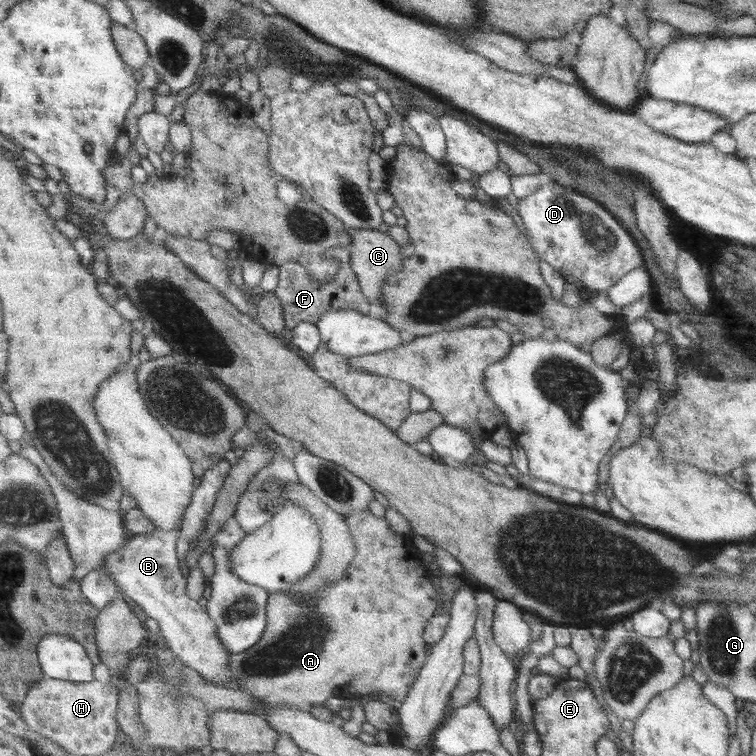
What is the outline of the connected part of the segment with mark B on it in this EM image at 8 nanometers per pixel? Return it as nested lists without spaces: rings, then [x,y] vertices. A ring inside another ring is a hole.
[[[183,522],[176,531],[136,535],[122,550],[108,556],[100,567],[112,575],[128,600],[134,600],[148,617],[157,620],[162,642],[174,651],[181,664],[197,670],[215,686],[239,690],[240,684],[231,666],[232,654],[218,634],[217,622],[207,607],[188,596],[188,577],[184,577],[178,558],[182,525]]]

